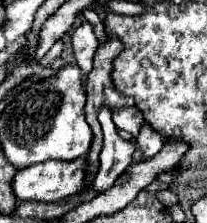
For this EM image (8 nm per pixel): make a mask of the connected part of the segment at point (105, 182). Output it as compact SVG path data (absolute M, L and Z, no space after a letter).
M100 106L98 122L102 124L104 146L100 152L100 170L92 182L92 188L96 192L106 192L116 182L116 178L132 164L132 154L136 146L134 142L122 140L118 136L112 113L106 106Z

